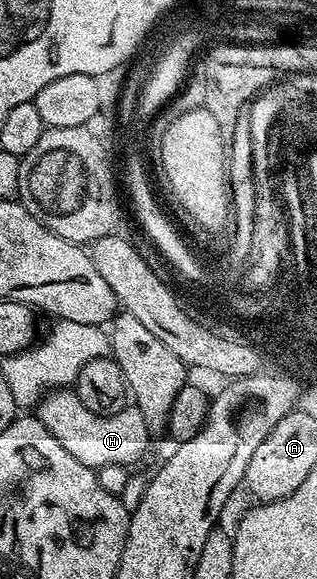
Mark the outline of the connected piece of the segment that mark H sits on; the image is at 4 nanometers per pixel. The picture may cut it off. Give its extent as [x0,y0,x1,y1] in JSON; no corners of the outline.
[37,389,149,468]

